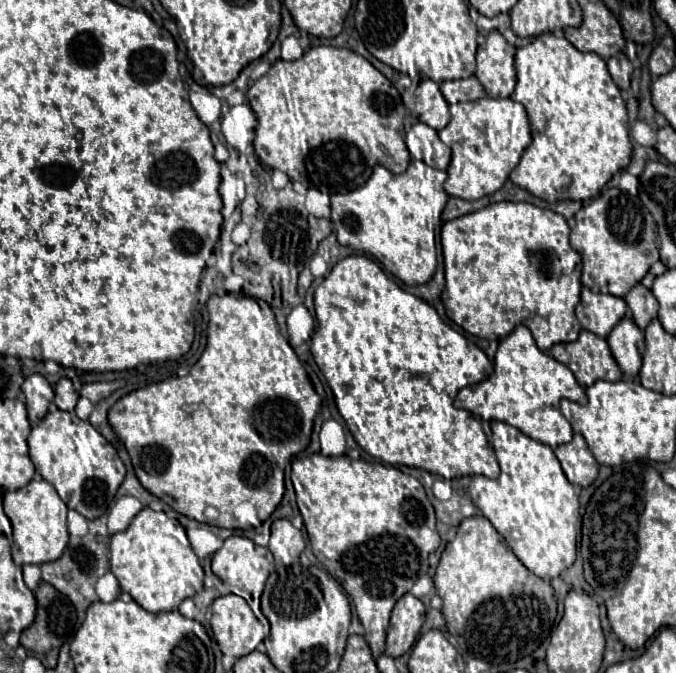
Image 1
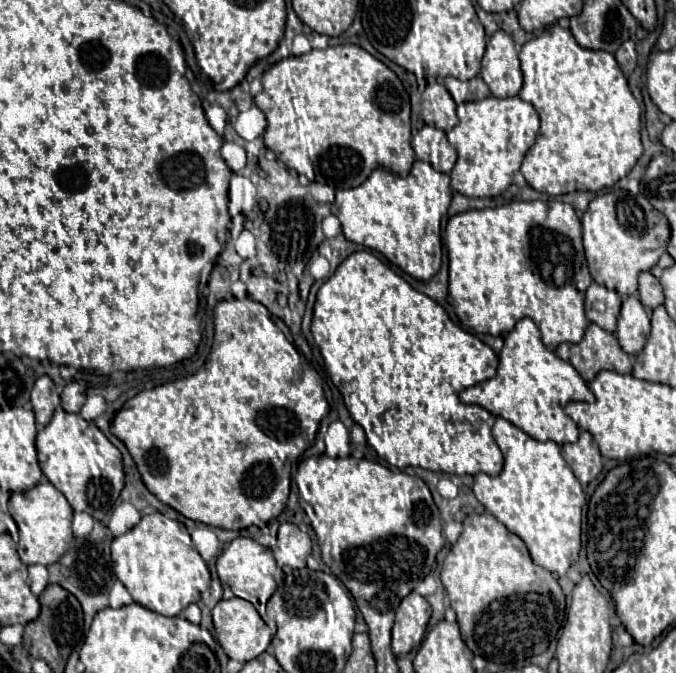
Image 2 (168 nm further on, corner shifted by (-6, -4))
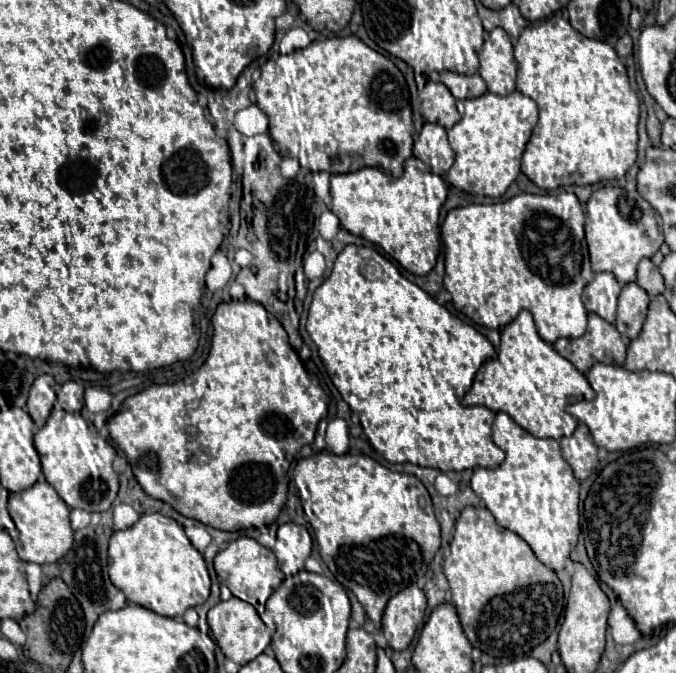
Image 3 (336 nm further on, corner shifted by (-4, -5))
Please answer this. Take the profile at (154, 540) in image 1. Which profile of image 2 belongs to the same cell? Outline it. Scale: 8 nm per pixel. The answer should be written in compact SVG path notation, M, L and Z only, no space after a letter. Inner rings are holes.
M158 511L144 515L140 525L116 537L110 550L114 573L132 599L160 615L180 615L186 605L198 603L202 591L210 587L210 571L194 549L188 529Z

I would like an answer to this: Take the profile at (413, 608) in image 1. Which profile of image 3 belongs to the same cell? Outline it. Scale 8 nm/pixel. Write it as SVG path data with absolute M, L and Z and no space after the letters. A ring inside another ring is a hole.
M410 584L398 594L394 594L382 616L382 632L388 640L388 646L394 650L404 650L412 642L416 630L422 628L426 614L426 596L416 586Z

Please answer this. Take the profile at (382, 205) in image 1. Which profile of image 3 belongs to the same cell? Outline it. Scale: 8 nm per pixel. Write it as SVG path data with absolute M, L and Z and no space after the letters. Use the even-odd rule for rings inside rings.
M418 158L404 162L404 174L392 178L378 168L362 168L348 174L334 174L330 180L332 212L338 216L342 228L362 236L380 246L404 270L424 276L428 274L440 252L440 208L446 200L448 188L444 180L430 172Z

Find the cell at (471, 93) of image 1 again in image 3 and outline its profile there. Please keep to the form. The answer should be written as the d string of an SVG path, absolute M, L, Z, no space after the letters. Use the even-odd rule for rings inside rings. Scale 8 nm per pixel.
M442 72L440 80L448 86L448 90L458 98L476 98L482 96L486 92L486 82L482 80L480 74L472 74L472 76L462 76L456 72Z

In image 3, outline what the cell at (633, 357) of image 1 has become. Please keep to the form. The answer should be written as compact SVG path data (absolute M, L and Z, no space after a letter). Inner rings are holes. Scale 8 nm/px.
M628 282L622 286L618 298L618 316L616 316L616 328L620 334L628 338L640 334L644 316L648 312L648 302L650 296L636 282Z

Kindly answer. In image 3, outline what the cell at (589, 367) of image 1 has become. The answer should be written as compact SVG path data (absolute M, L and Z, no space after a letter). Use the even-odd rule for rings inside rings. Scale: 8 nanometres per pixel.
M594 312L588 314L588 330L584 336L568 340L560 338L554 346L582 374L586 374L596 362L622 366L626 356L626 342L622 340L622 334L614 324Z

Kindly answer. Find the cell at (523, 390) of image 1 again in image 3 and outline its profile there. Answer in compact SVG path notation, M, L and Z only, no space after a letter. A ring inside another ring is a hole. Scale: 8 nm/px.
M522 310L500 332L500 350L496 360L480 366L470 392L464 396L464 406L484 404L494 412L510 414L524 430L538 438L564 438L576 430L576 418L564 408L570 400L590 400L596 392L582 372L572 362L562 358L552 344L544 342L534 326L532 314Z

